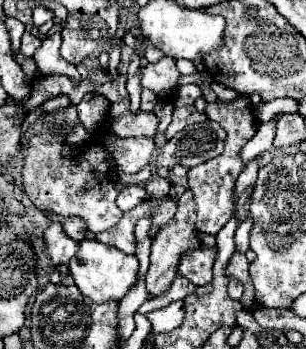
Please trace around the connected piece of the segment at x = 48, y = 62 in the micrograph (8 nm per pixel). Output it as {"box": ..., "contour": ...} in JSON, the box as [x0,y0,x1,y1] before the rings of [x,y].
{"box":[34,31,81,84],"contour":[[[61,31],[42,41],[34,53],[37,68],[45,75],[66,75],[78,84],[81,81],[81,75],[76,66],[62,59],[59,52],[61,42]]]}

